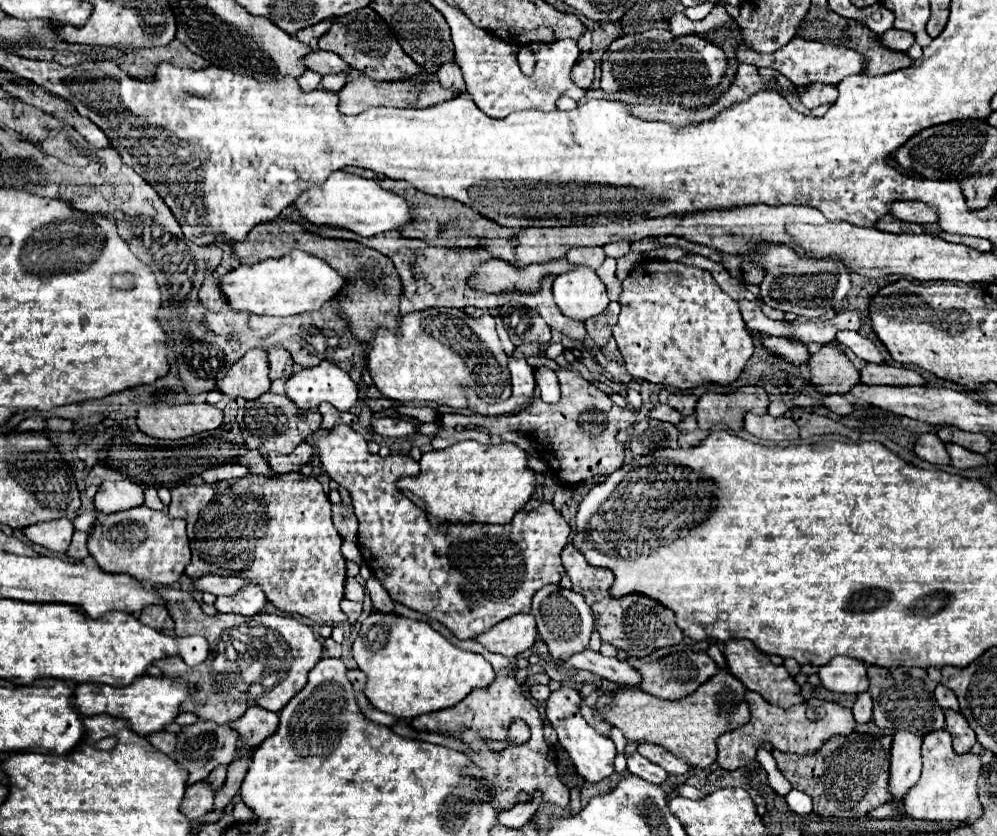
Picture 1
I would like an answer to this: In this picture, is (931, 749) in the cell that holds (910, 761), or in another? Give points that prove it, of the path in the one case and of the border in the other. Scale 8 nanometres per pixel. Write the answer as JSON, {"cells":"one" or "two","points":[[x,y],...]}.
{"cells":"two","points":[[900,801],[901,798],[904,798],[904,795],[920,780],[921,770],[923,767],[923,763],[921,760],[923,736]]}

